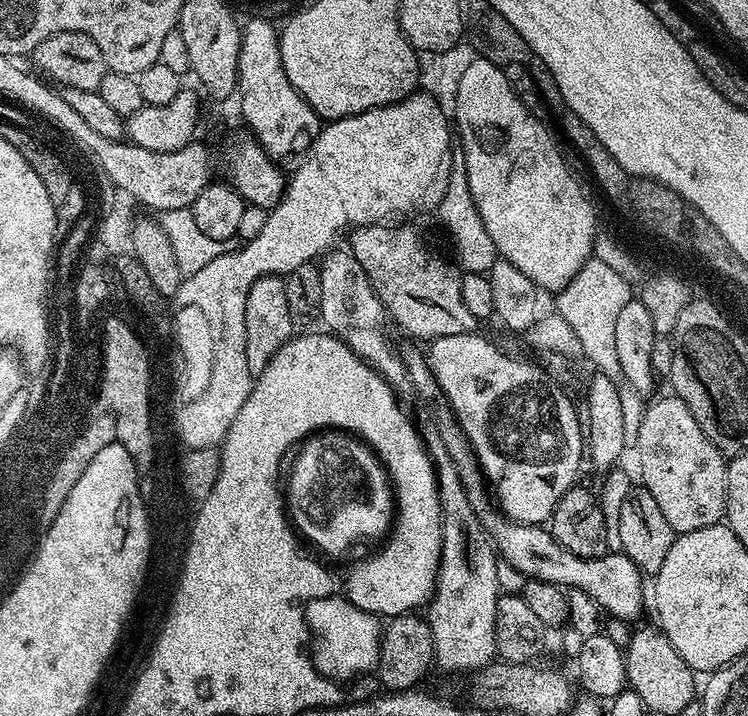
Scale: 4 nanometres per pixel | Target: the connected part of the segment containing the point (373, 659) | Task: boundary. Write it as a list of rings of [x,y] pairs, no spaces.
[[[333,594],[320,596],[305,604],[304,619],[312,635],[310,655],[313,667],[321,676],[334,682],[344,682],[360,674],[364,674],[379,665],[380,644],[383,636],[381,619],[373,612],[362,610],[347,597]]]

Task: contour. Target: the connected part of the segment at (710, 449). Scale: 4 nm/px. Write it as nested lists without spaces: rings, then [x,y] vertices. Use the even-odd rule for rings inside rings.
[[[667,394],[645,407],[642,426],[634,445],[640,459],[642,487],[654,494],[654,502],[662,509],[672,531],[693,532],[714,526],[725,519],[728,506],[728,460],[702,434],[694,414],[686,410],[686,402],[675,394]]]

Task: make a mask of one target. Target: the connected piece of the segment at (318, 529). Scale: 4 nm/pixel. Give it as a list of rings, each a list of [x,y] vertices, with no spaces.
[[[322,432],[302,445],[290,484],[286,506],[293,527],[320,549],[340,554],[352,544],[381,538],[394,520],[394,494],[379,457],[363,441],[342,432]]]

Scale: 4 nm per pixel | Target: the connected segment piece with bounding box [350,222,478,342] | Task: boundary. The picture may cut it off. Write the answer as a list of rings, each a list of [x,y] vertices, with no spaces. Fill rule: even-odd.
[[[381,222],[357,227],[351,233],[350,251],[358,258],[358,266],[366,270],[366,278],[370,278],[370,286],[374,286],[389,317],[410,335],[417,336],[412,337],[417,341],[431,342],[450,334],[476,332],[478,322],[462,300],[461,273],[420,241],[418,229],[388,226]]]

